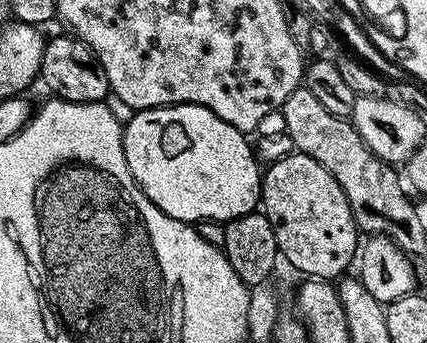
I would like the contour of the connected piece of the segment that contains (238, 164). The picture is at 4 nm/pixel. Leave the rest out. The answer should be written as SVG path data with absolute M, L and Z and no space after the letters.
M169 104L166 108L135 111L123 127L122 145L134 180L162 213L186 223L214 220L226 224L255 211L261 203L262 170L247 140L245 133L212 114L203 104Z

